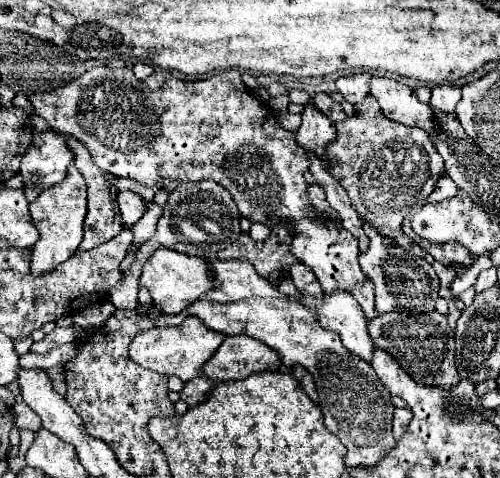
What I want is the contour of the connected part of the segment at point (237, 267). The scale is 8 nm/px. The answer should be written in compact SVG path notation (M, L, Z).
M210 260L212 272L216 276L216 298L218 302L236 302L250 296L280 298L280 292L266 278L256 274L252 264L246 260Z

